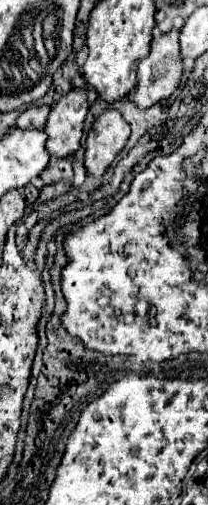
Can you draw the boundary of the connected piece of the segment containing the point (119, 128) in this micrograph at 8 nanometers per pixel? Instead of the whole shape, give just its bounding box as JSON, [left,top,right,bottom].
[84,111,130,177]

